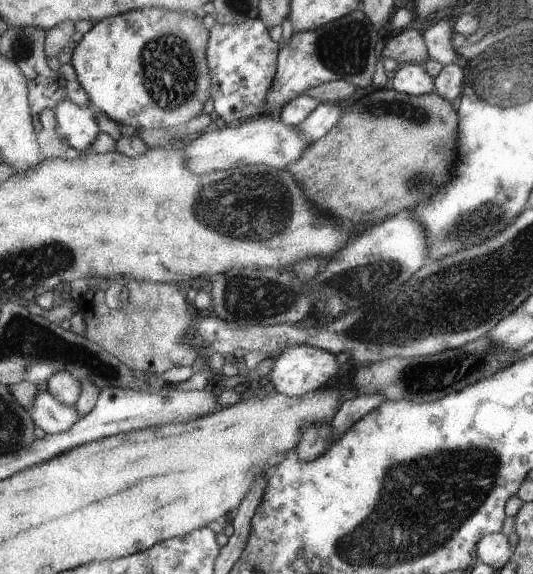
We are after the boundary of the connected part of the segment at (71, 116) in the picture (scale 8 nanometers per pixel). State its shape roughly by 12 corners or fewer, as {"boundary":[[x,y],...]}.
{"boundary":[[69,98],[55,109],[60,138],[90,152],[99,111]]}

